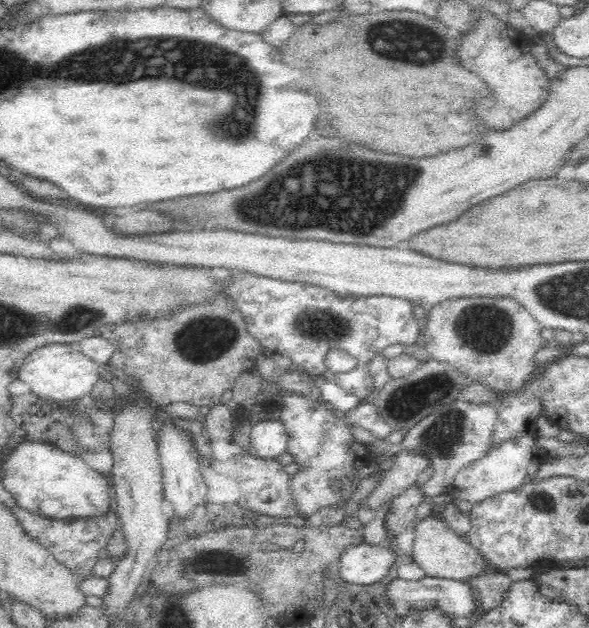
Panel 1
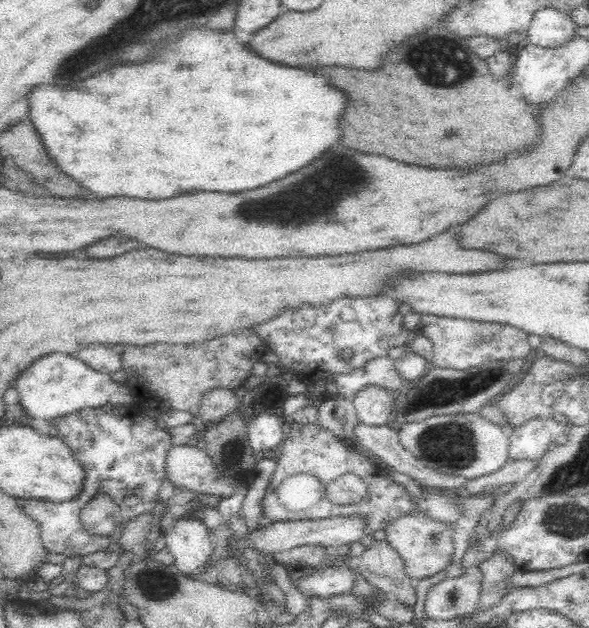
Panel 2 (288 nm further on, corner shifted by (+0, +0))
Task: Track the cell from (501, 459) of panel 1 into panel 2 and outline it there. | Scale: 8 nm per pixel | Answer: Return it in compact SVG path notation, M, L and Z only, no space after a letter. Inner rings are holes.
M532 418L526 424L508 430L510 446L506 462L534 460L538 462L556 440L566 434L566 426L556 418Z

